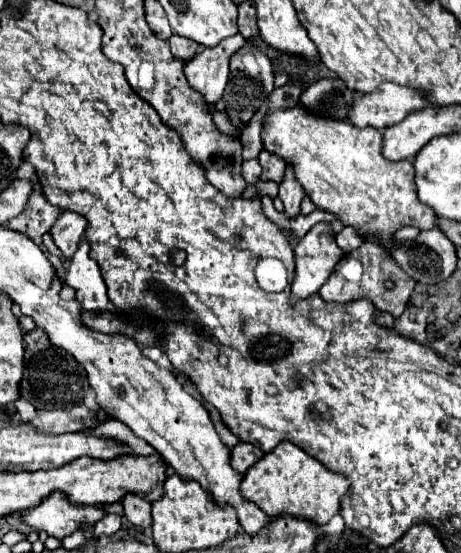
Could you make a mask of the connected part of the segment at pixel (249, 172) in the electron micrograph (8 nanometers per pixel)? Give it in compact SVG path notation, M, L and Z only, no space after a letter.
M245 160L243 162L243 174L247 184L255 184L261 176L261 164L257 160Z

